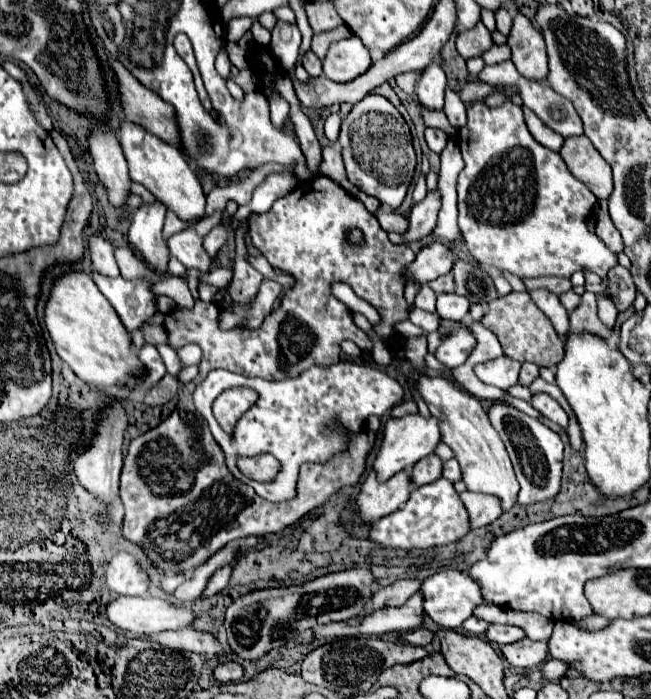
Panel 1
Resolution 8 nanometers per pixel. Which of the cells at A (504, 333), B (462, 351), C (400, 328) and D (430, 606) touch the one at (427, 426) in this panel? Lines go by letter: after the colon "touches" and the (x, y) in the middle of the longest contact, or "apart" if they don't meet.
A: apart
B: apart
C: apart
D: apart

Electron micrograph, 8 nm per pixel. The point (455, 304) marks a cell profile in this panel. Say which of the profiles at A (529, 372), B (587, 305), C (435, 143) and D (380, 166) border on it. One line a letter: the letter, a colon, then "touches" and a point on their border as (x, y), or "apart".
A: apart
B: apart
C: apart
D: apart

